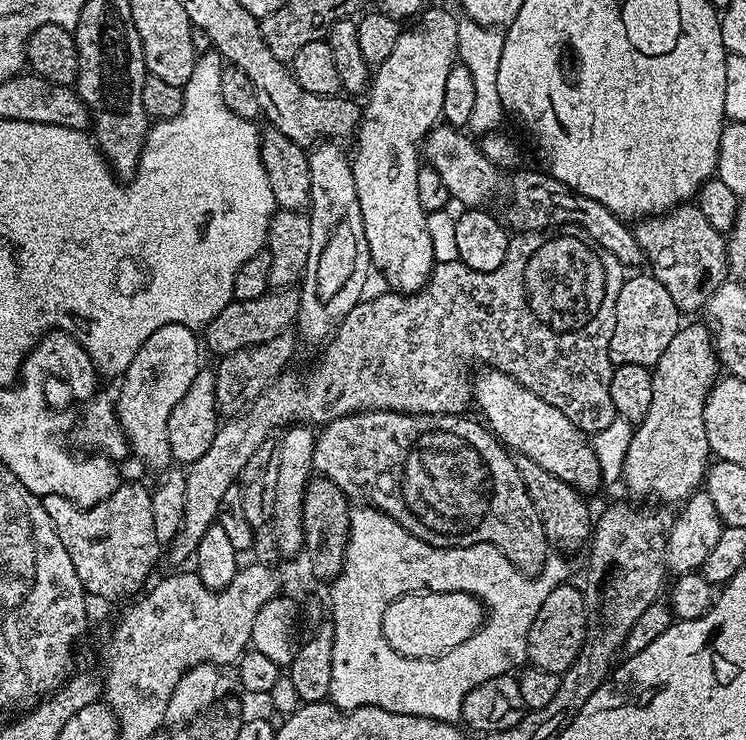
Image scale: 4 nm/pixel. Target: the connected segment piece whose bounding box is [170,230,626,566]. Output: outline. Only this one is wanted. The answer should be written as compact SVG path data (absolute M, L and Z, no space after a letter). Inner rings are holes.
M560 230L555 234L522 232L509 239L506 258L502 258L502 266L498 266L498 270L479 272L478 270L470 270L470 266L466 266L460 260L439 261L433 265L428 281L416 292L405 294L385 290L386 292L382 293L381 296L374 297L373 300L371 298L361 300L359 304L354 306L354 310L350 310L350 314L346 314L346 318L342 318L336 331L323 345L323 347L325 346L324 353L321 354L320 361L313 366L312 372L306 373L305 376L299 376L298 373L292 372L293 370L281 372L279 378L245 412L225 419L216 429L214 442L210 442L210 450L206 450L206 454L202 454L202 458L198 458L198 462L187 465L184 514L180 530L170 545L173 562L180 564L176 566L184 566L187 565L184 564L187 560L189 563L195 557L198 542L202 542L202 534L206 534L206 530L211 524L216 523L218 506L221 505L222 498L226 497L226 492L239 481L240 471L246 466L250 454L254 454L254 450L258 450L258 446L262 446L268 441L275 428L283 430L297 422L303 422L308 426L323 426L332 420L349 416L355 412L409 412L410 414L434 414L435 416L458 416L467 413L469 411L468 404L470 408L474 400L468 367L475 360L481 360L484 363L481 365L488 368L497 368L500 372L510 374L523 388L528 388L534 394L538 394L538 398L550 402L550 406L558 406L558 410L562 410L562 414L566 414L566 418L570 418L570 422L577 424L585 434L595 434L606 430L606 426L610 426L610 422L618 419L614 410L614 402L610 402L610 378L614 365L610 362L608 351L610 350L610 334L614 334L614 314L618 302L618 290L622 290L625 279L626 269L618 262L618 258L614 258L614 254L610 254L610 250L602 250L602 246L592 243L587 235L577 234L572 230Z

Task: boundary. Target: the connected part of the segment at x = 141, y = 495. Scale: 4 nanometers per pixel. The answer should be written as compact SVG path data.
M120 484L105 500L89 508L79 508L68 498L58 492L45 496L44 509L50 514L50 522L54 522L58 538L62 538L62 546L66 546L66 554L70 554L70 562L74 562L74 570L78 570L85 593L104 600L135 597L149 583L148 575L162 551L160 539L154 534L149 485Z

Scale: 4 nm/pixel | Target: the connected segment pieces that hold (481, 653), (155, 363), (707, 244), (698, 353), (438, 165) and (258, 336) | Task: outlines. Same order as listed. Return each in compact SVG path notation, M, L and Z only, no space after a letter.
M353 507L349 511L344 565L330 584L330 623L334 628L331 703L341 710L374 706L394 714L459 721L462 702L474 686L486 682L486 678L509 675L527 661L530 626L538 610L542 610L548 590L565 579L564 564L549 558L540 573L528 576L518 571L494 546L436 548L407 532L380 509L360 507L364 508Z
M181 324L162 326L154 330L146 342L142 342L138 354L134 354L134 362L130 362L119 381L120 396L115 397L116 413L128 439L131 455L152 468L164 470L173 463L168 441L170 414L174 406L178 406L182 394L186 394L190 382L194 382L202 370L200 348L202 352L201 341L193 329Z
M695 203L679 204L661 216L646 216L634 224L636 241L642 246L644 259L650 274L674 298L681 314L696 312L707 305L719 289L729 279L728 246L725 233L714 230L706 214Z
M685 323L681 326L678 334L674 334L670 346L666 346L662 358L658 358L652 368L654 394L650 398L650 410L646 410L646 418L642 418L642 422L633 427L630 446L624 455L622 479L629 494L640 499L637 501L661 500L664 504L679 505L705 483L710 467L710 451L704 421L704 404L708 392L718 379L722 365L716 355L711 331L703 323L700 324Z
M444 122L432 129L422 144L422 156L426 164L442 176L451 199L460 206L479 208L496 192L500 184L501 169L491 164L479 143L467 131L453 128Z
M295 287L270 290L262 298L233 300L209 322L202 340L207 351L209 348L210 351L216 352L215 354L242 350L255 344L265 344L270 342L270 338L289 331L295 325L299 312L300 293Z

